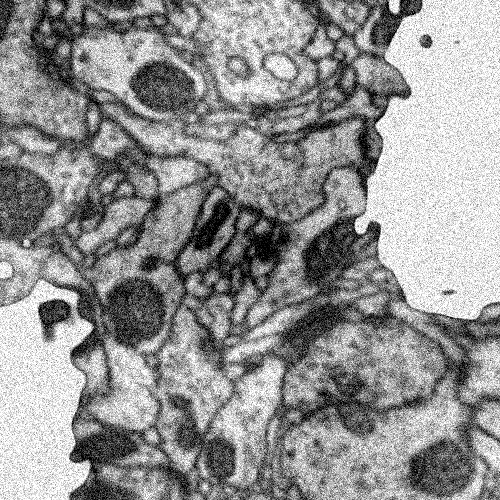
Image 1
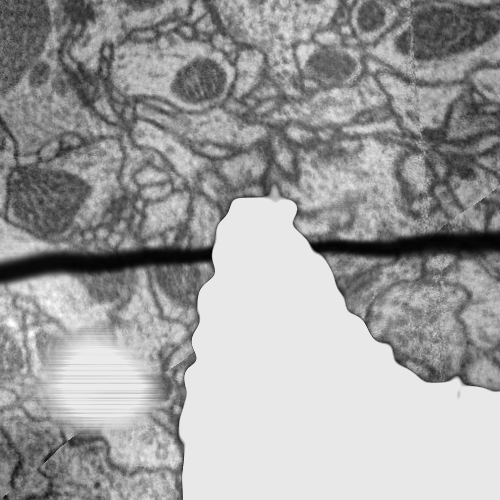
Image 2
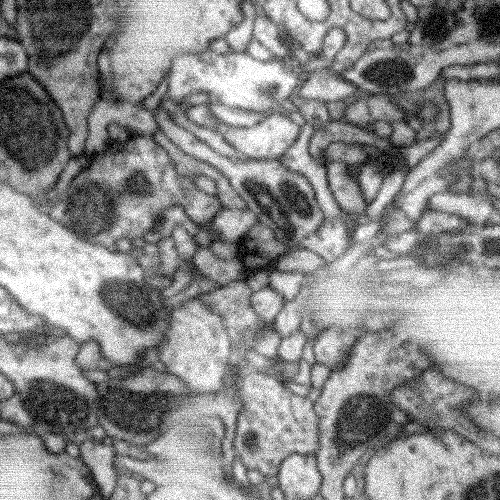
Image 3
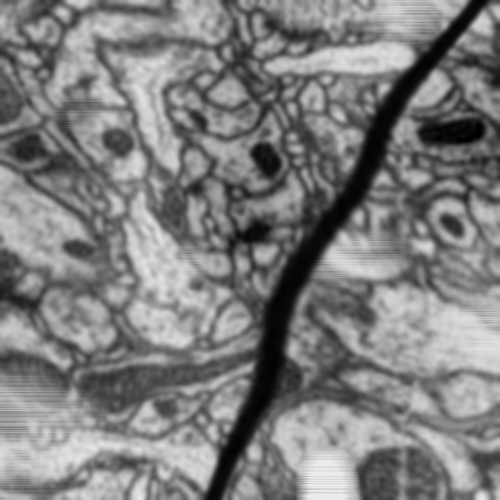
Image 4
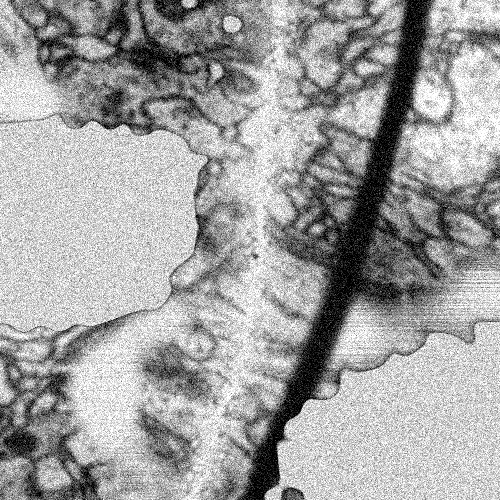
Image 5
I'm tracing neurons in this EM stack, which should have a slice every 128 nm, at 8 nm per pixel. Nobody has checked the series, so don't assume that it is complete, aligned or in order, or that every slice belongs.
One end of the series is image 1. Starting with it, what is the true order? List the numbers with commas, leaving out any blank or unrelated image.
1, 2, 3, 4, 5

